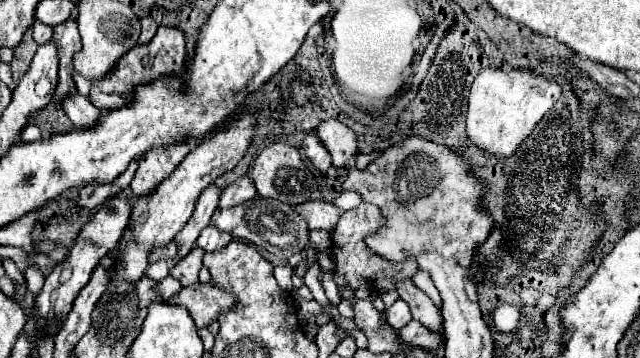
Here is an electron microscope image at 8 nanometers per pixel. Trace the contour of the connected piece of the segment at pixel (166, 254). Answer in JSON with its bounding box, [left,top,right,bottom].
[149,241,177,263]

